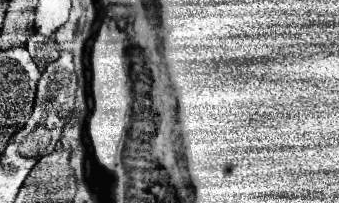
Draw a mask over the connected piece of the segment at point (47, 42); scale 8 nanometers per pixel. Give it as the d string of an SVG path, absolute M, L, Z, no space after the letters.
M38 33L30 35L30 39L28 39L28 43L26 43L26 49L30 51L34 63L36 63L40 69L44 69L50 61L58 59L58 55L60 55L60 49L58 49L56 41L50 39L50 37L42 37L42 35L38 35Z

